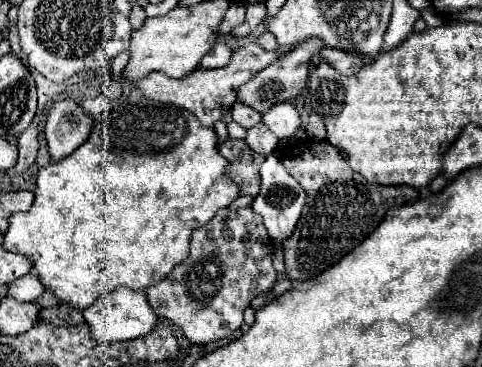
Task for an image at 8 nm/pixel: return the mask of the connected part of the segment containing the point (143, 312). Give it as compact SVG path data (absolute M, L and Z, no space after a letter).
M119 287L115 291L111 291L109 295L99 297L93 305L89 305L83 311L85 323L89 325L89 335L97 341L97 343L115 343L115 341L131 341L137 337L147 335L155 323L157 323L157 315L153 313L153 309L147 303L145 293L137 293L133 289L125 289Z

